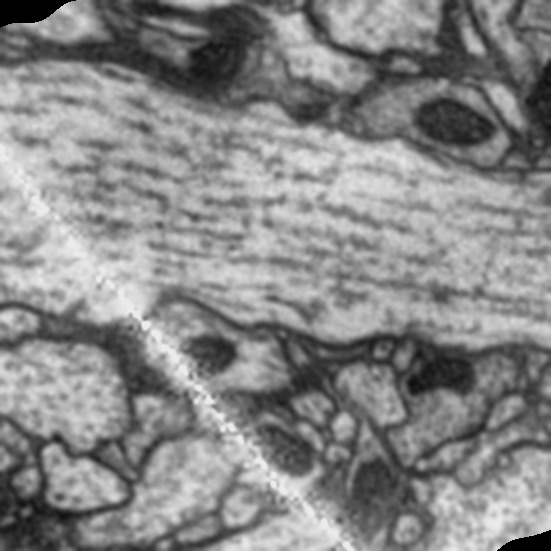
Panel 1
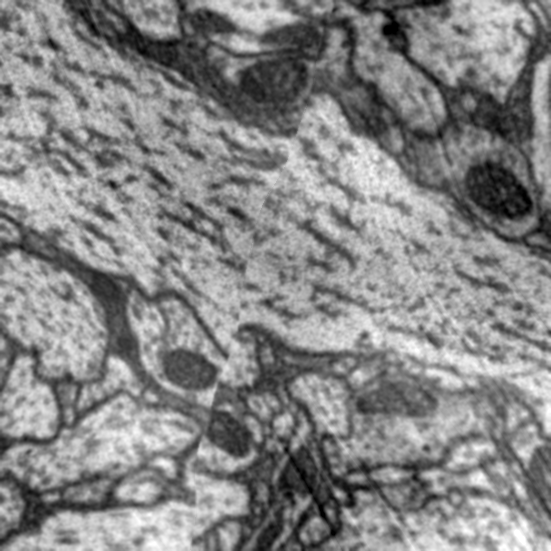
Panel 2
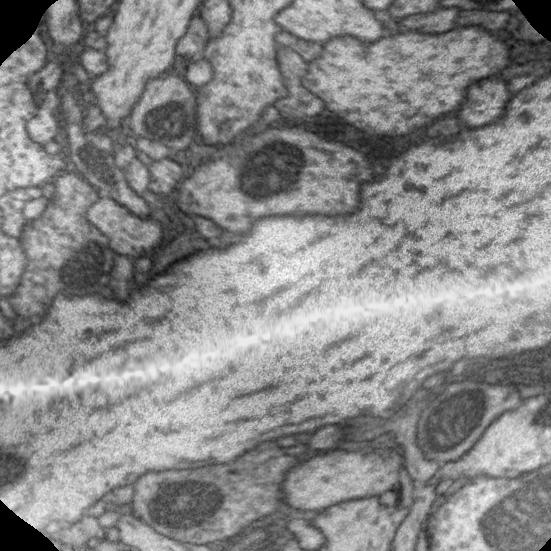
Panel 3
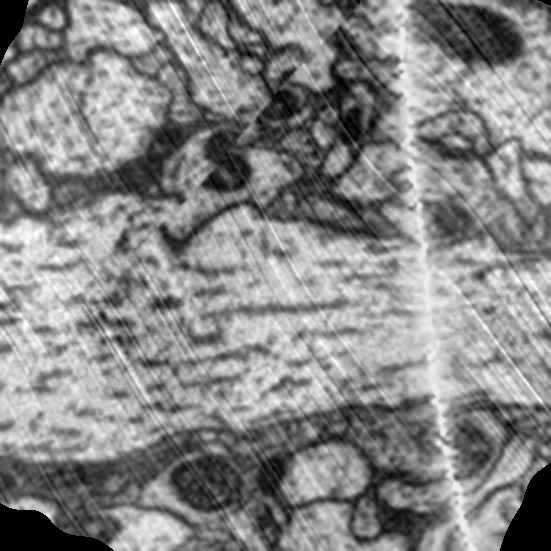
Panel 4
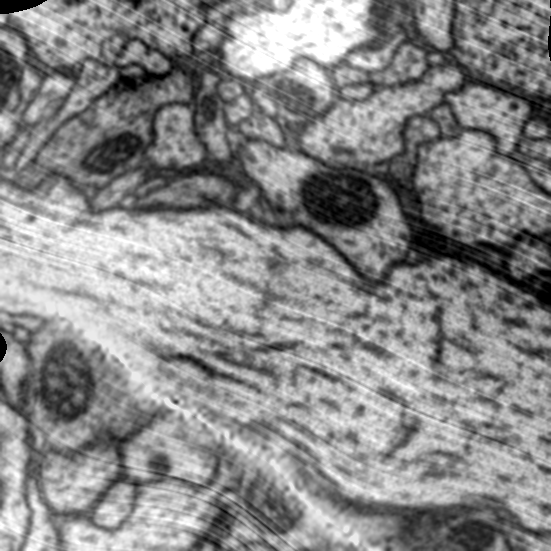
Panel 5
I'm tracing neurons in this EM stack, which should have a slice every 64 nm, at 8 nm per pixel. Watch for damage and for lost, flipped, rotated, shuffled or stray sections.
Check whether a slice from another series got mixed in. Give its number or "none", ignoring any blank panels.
none

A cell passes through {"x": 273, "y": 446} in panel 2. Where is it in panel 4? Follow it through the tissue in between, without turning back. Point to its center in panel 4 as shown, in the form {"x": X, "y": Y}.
{"x": 331, "y": 114}

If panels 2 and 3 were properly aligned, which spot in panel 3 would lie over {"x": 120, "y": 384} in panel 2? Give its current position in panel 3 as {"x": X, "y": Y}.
{"x": 292, "y": 96}

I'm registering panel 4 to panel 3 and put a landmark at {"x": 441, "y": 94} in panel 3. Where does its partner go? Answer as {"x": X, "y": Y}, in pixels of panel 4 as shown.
{"x": 57, "y": 153}

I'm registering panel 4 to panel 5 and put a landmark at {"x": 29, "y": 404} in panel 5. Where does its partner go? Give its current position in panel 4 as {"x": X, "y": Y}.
{"x": 490, "y": 476}

